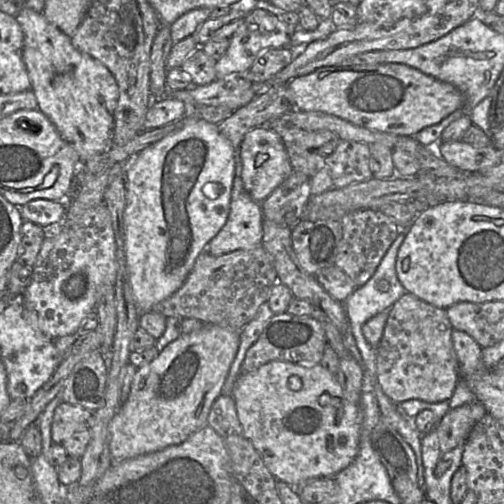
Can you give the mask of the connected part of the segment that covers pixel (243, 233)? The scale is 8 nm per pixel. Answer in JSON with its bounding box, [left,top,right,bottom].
[208,147,263,256]

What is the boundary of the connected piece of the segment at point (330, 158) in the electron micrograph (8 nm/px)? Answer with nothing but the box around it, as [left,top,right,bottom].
[325,139,371,188]

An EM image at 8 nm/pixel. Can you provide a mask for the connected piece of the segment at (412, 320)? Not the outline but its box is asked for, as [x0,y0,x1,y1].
[376,293,459,404]

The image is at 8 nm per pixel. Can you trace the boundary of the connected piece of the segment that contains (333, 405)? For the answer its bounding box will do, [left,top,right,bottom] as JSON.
[232,360,362,487]

